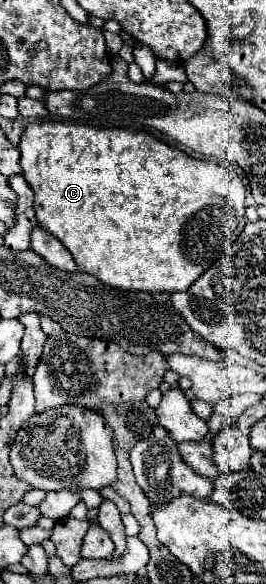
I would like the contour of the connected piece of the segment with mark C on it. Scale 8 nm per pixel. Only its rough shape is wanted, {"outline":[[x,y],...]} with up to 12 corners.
{"outline":[[26,125],[38,225],[106,285],[186,291],[236,169],[146,131]]}

